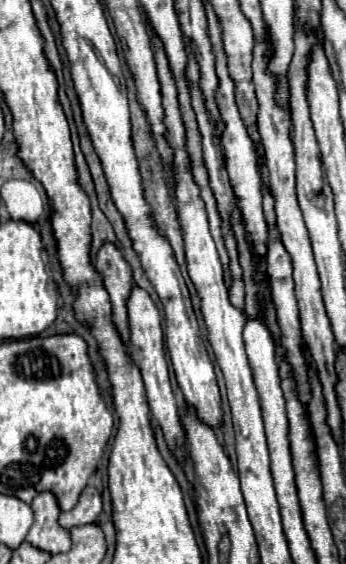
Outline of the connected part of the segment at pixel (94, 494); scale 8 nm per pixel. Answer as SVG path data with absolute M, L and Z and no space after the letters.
M87 486L79 496L77 506L69 512L61 512L59 524L65 530L71 530L73 526L91 524L91 522L97 520L99 512L101 512L101 494L93 486Z

